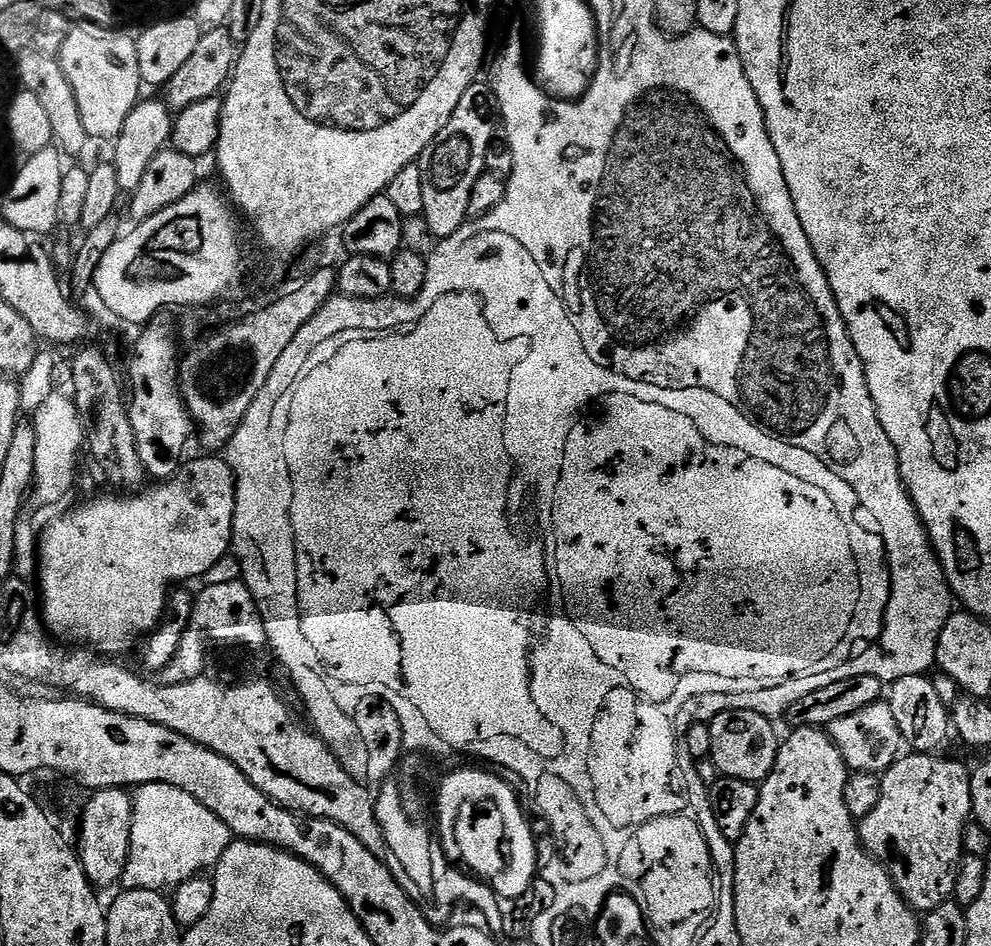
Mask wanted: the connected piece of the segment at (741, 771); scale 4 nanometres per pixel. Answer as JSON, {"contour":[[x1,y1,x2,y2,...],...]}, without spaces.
{"contour":[[726,710,718,714,708,724,712,739,711,760,716,764,720,776,742,778,746,782,759,785,774,770,778,750,782,743,776,737,776,728,769,717,754,710]]}

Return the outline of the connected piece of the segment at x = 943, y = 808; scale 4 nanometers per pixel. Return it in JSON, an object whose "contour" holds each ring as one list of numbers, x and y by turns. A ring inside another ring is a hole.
{"contour":[[904,754,882,776,882,799,874,814,859,821,860,842,892,876,897,890,917,913,927,914,949,903,956,895,960,861,964,859,964,832,972,815,972,772,960,760,947,760,944,754]]}

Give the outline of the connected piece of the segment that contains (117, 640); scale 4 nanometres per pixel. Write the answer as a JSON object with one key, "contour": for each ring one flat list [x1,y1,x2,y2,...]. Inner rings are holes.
{"contour":[[204,454,208,456,200,456,197,460,189,459,187,463,181,467,179,472,176,472,168,480,161,480,159,482,153,483,150,486,145,487,143,490,133,491,131,494,112,494,116,496,100,496,97,500,92,500,89,504,84,504,81,508,76,508,73,512,68,512,65,516,60,516,57,518,56,521,53,522,52,525,49,526,48,529,44,532,44,537,40,540,40,592,38,588,38,600,39,603,42,605,42,624,45,629,53,637,56,636,65,636,68,640,77,640,77,645,80,646,87,646,89,649,95,650,97,653,103,654,105,657,108,658,120,658,120,655,123,652,128,652,131,650,132,647,135,649,137,647,138,641,141,638,147,637,149,633,153,631,165,619,166,616,166,609,169,607,170,604,170,589,173,586,180,586,183,580,192,580,195,576,204,576,207,574,208,571,211,570,212,567,215,566,216,563,219,562,220,559,223,558,224,555,229,555,230,549,232,547,232,527,234,526,234,510,236,509,236,475,232,473,232,467,228,464,227,459,223,455,220,454]]}

